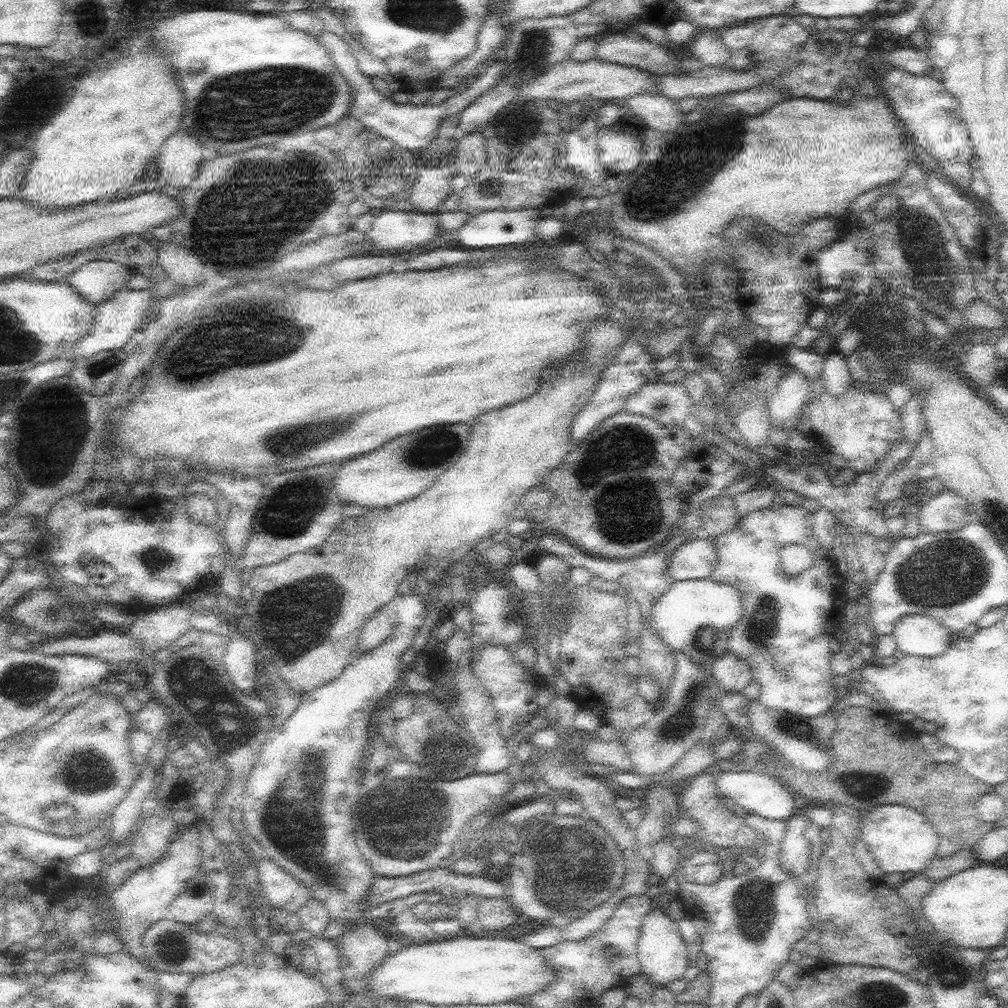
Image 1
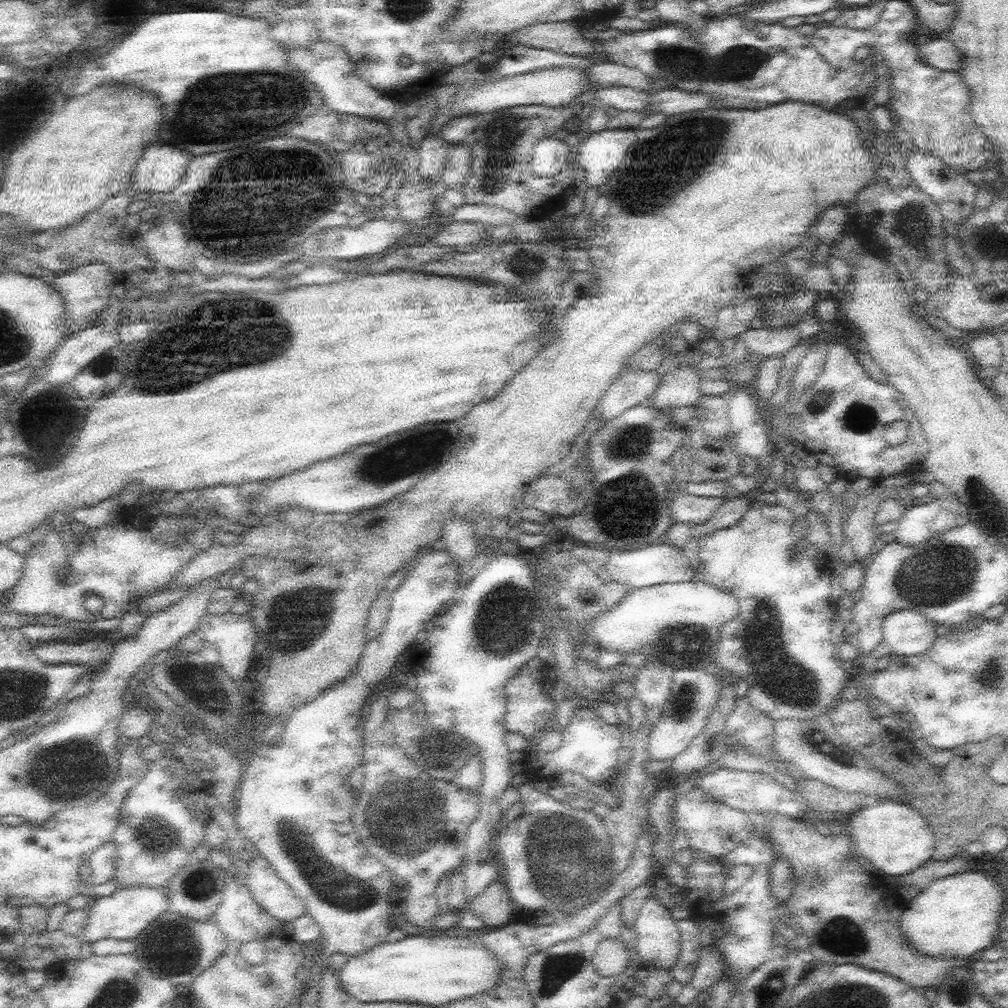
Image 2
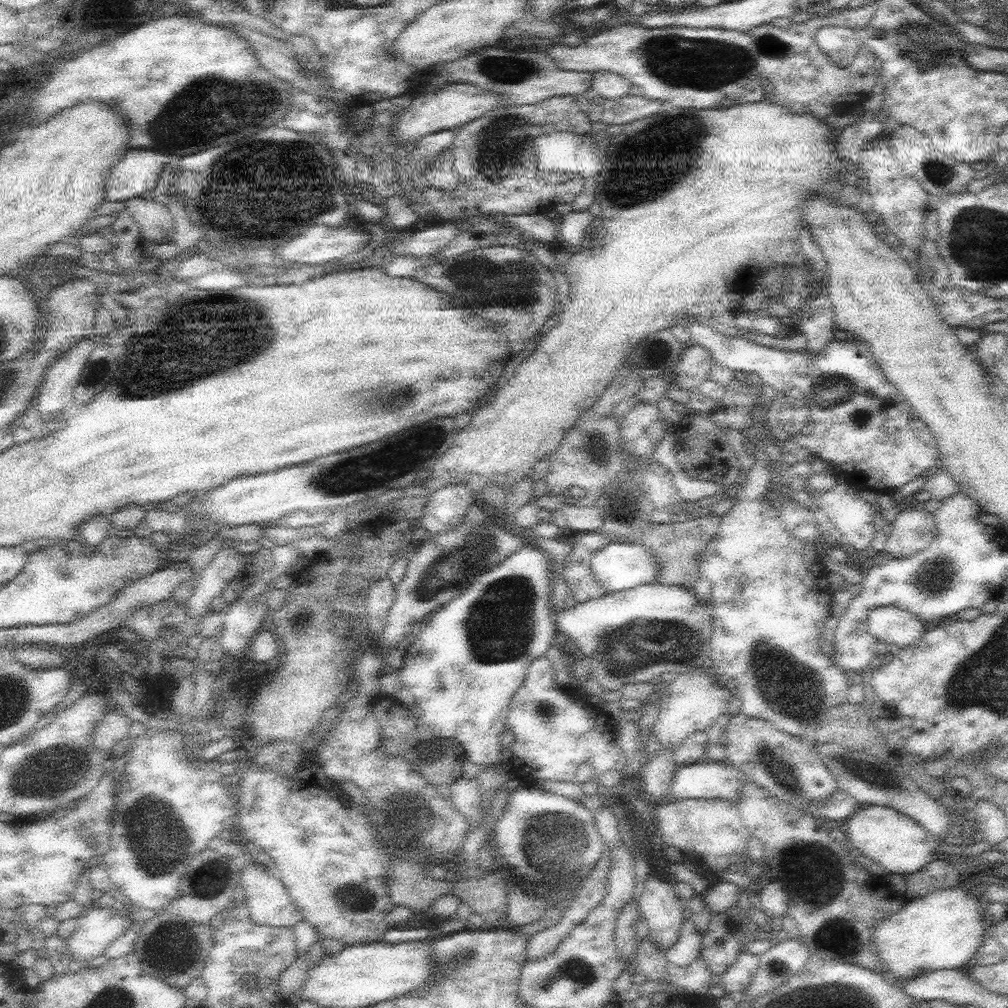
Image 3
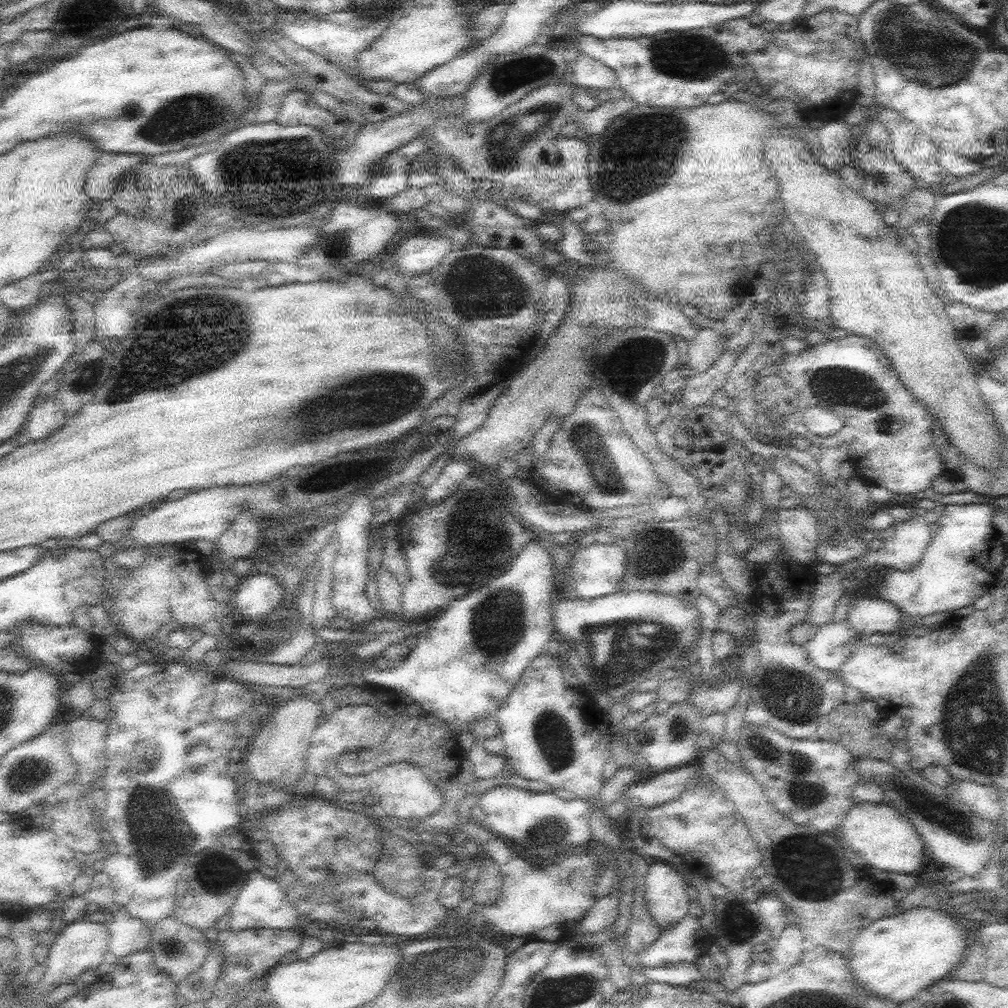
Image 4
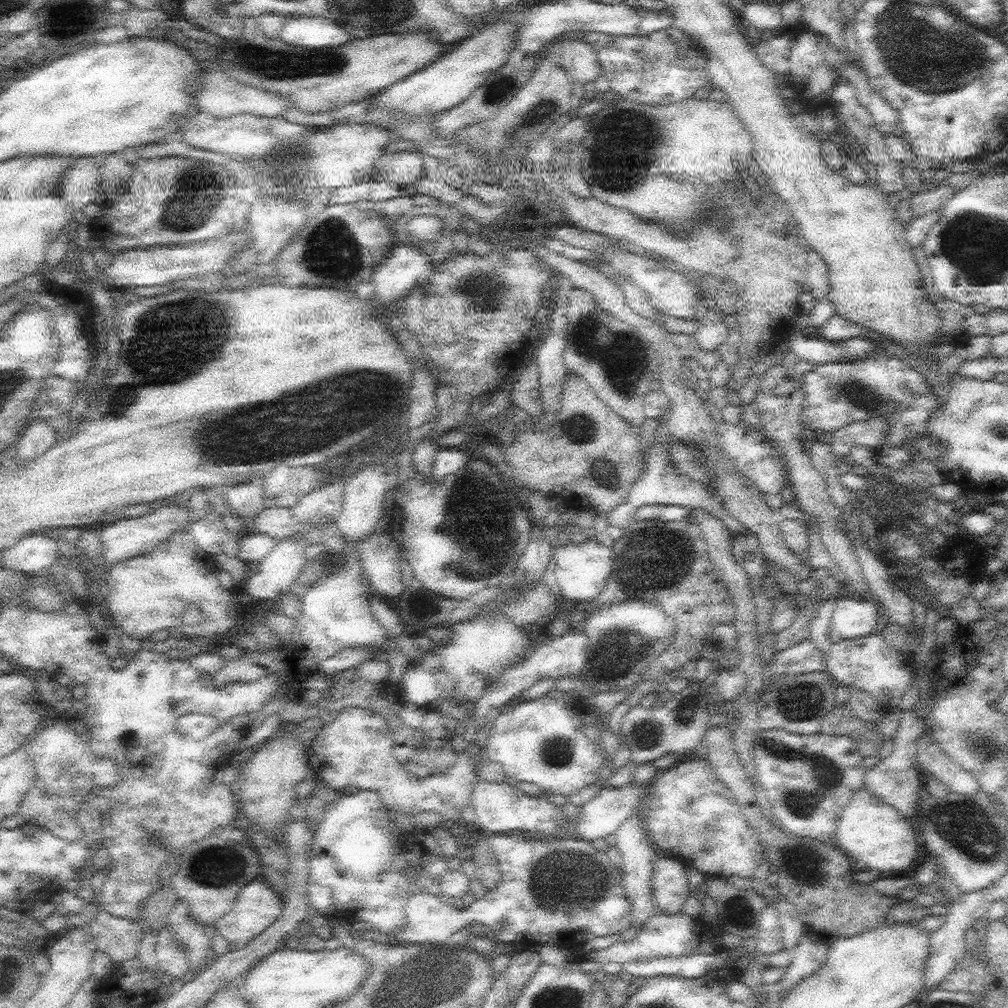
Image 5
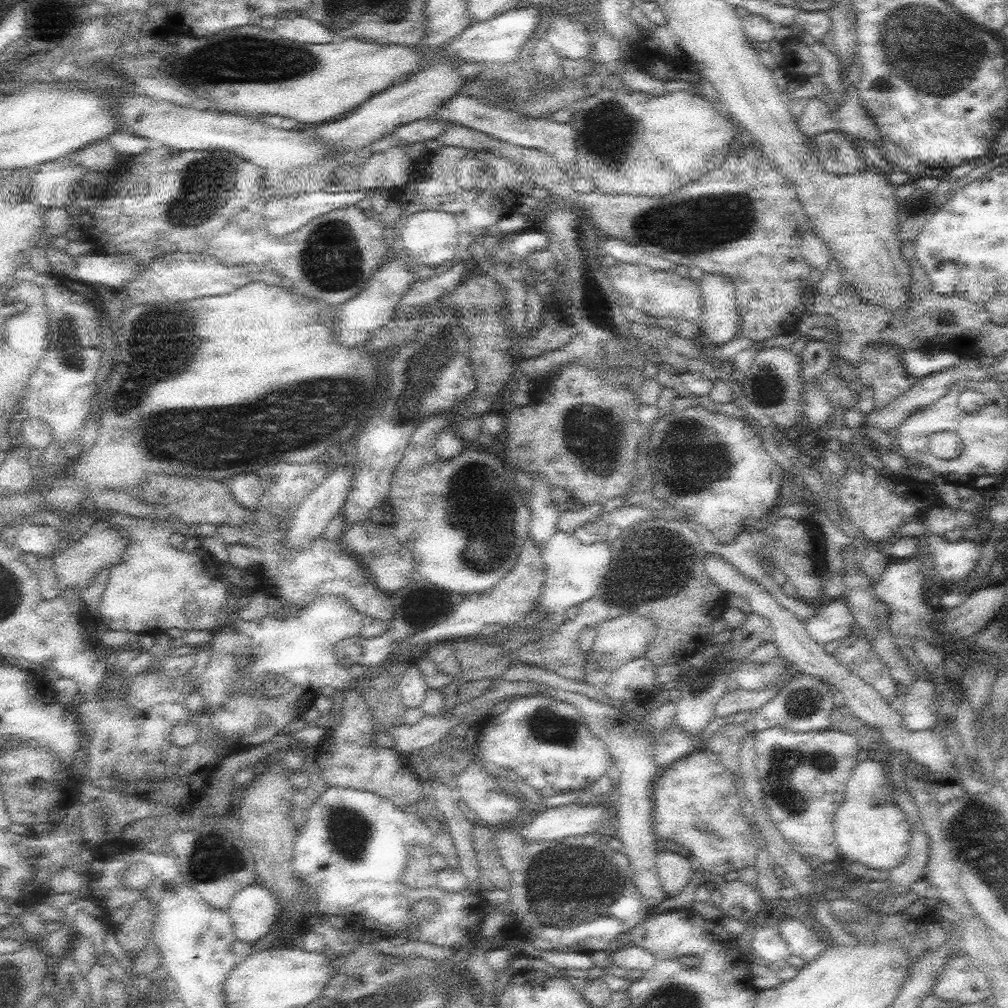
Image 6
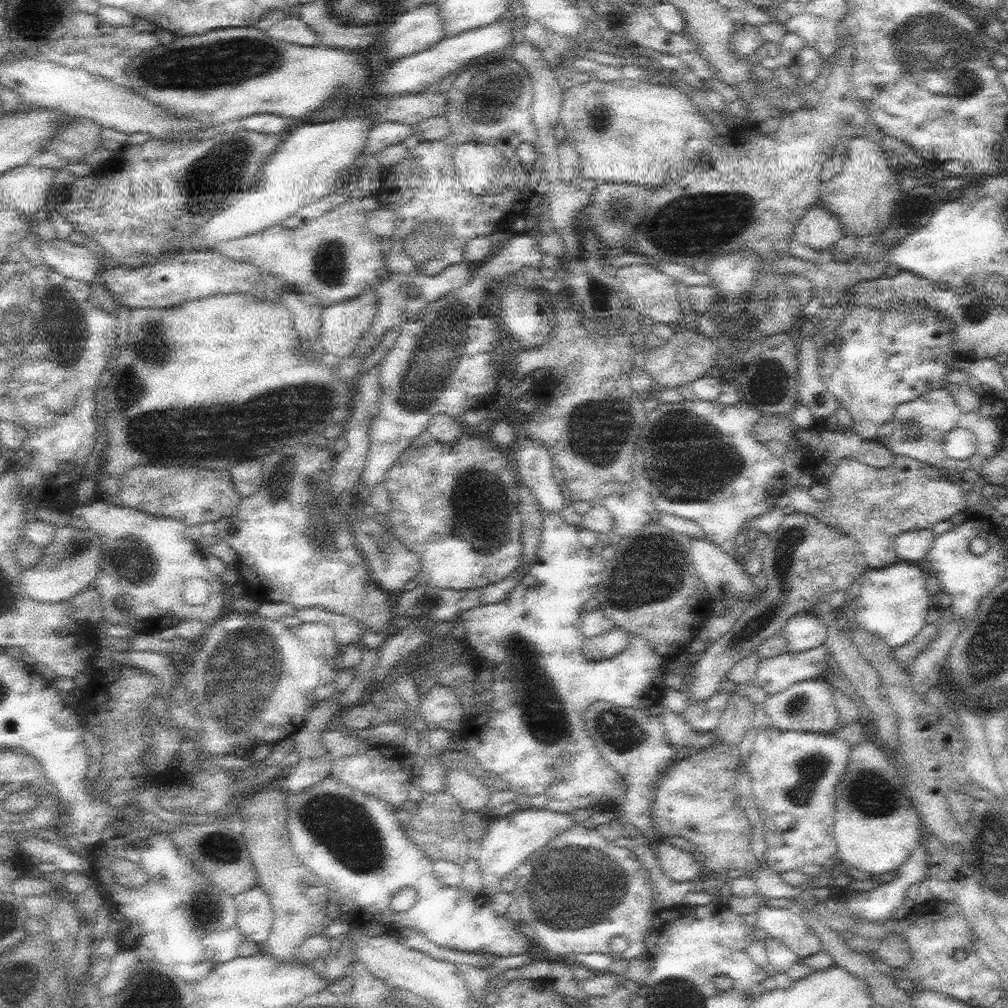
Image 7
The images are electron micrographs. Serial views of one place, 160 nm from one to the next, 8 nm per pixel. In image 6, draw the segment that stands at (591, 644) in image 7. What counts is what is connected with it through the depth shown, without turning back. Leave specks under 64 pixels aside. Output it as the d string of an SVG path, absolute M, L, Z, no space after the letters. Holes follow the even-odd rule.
M635 612L605 620L596 627L596 630L597 635L590 651L595 661L608 670L618 670L623 664L644 656L657 633L655 622L651 618Z

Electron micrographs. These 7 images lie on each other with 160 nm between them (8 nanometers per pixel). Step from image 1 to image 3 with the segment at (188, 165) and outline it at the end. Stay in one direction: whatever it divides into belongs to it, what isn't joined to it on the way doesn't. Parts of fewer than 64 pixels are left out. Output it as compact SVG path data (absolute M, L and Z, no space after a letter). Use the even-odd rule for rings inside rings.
M130 148L109 174L107 201L122 202L151 194L158 186L164 166L174 158L152 149Z

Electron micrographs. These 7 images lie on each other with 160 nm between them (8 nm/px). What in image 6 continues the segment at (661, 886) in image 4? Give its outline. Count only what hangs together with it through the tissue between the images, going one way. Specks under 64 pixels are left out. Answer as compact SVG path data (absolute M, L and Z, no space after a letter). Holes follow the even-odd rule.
M663 845L657 856L657 873L666 895L680 895L697 871L696 862Z

